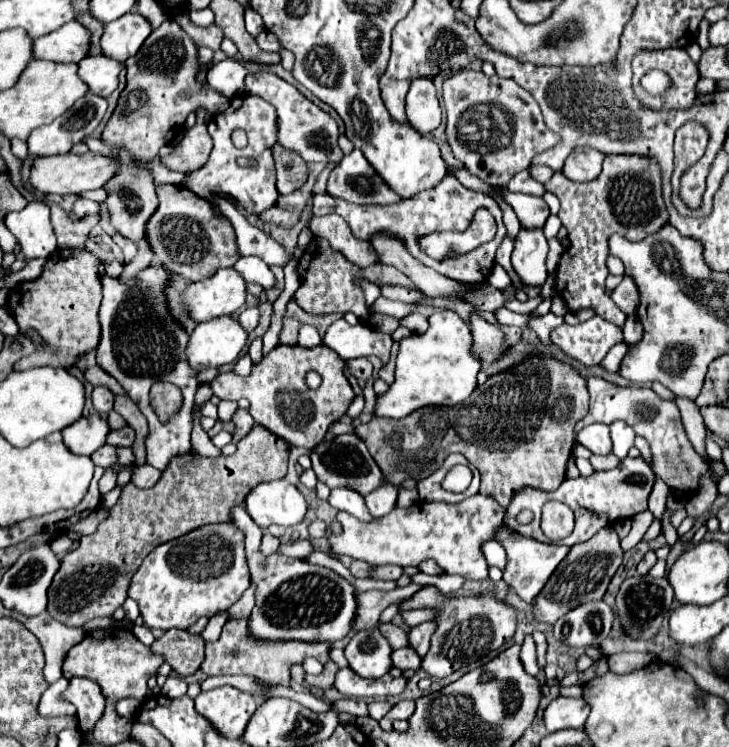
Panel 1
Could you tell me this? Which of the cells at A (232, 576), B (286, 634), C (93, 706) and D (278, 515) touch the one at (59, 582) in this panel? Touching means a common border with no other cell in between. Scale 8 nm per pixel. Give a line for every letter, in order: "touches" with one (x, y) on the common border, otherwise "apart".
A: touches (166, 542)
B: touches (231, 507)
C: apart
D: touches (258, 484)

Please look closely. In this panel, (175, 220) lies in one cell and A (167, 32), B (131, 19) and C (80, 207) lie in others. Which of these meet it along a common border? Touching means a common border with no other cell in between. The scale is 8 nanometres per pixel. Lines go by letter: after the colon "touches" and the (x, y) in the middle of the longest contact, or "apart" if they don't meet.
A: touches (146, 222)
B: apart
C: apart

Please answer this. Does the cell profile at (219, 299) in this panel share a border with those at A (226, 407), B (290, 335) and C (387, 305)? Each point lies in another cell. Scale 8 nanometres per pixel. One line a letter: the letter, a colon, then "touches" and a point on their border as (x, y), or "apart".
A: apart
B: apart
C: apart

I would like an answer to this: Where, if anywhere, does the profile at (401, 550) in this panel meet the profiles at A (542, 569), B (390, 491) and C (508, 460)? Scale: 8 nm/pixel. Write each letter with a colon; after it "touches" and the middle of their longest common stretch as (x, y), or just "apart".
A: touches (496, 529)
B: touches (385, 515)
C: touches (492, 498)

